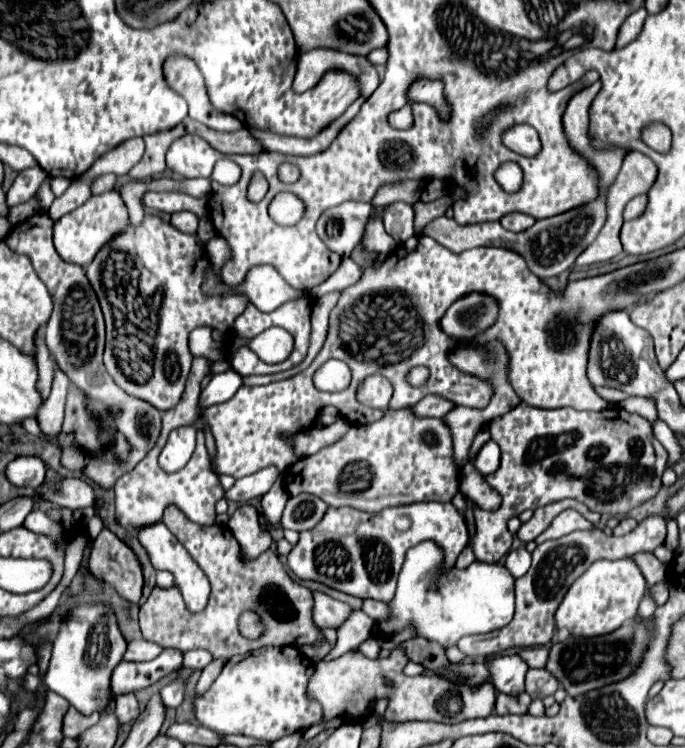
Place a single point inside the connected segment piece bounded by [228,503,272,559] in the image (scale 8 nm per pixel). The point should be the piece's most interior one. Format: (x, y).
(253, 541)

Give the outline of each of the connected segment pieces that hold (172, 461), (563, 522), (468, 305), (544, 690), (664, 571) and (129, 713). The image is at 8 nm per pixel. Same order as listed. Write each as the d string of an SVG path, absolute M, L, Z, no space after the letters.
M180 427L174 429L168 437L168 445L162 449L160 453L160 467L166 473L176 473L178 469L182 469L190 455L192 455L192 445L194 445L194 435L196 431L192 427Z
M566 509L566 511L562 511L562 513L550 523L550 527L548 527L535 542L540 545L544 543L544 541L548 541L548 539L558 539L558 537L564 537L564 535L568 535L568 533L572 533L572 531L578 531L578 529L588 531L588 529L596 529L596 527L594 527L590 521L586 521L578 511Z
M468 293L444 313L440 325L456 341L474 339L478 333L488 329L498 315L498 303L486 293Z
M528 669L526 673L526 693L532 699L544 699L546 695L554 695L558 685L560 683L556 683L556 677L546 669Z
M640 553L634 557L648 587L660 583L660 581L666 581L668 579L668 565L660 565L660 561L652 555L652 553Z
M132 693L120 695L120 697L114 699L114 715L116 715L120 727L124 727L124 725L128 725L128 723L138 719L140 709L138 709L138 703L136 703Z

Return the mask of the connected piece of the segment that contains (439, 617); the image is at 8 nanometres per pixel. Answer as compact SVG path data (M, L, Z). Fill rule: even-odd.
M432 541L410 547L404 567L398 575L396 595L388 603L390 615L378 621L376 637L400 635L408 625L418 637L434 641L442 647L456 645L466 635L496 631L512 621L514 615L514 577L500 563L474 561L466 569L438 571L444 563L444 551Z

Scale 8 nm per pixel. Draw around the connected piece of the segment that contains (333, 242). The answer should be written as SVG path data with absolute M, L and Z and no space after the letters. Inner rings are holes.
M346 201L322 213L316 225L316 233L328 245L328 249L336 251L340 257L350 257L352 249L364 237L370 215L370 203Z

